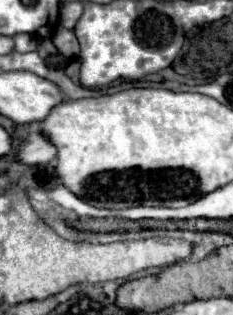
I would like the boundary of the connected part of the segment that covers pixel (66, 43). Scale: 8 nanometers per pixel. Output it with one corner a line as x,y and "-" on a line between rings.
59,26
51,38
51,42
57,46
57,50
67,56
67,58
77,58
79,56
79,42
77,36
73,34
73,30
67,30
63,26

